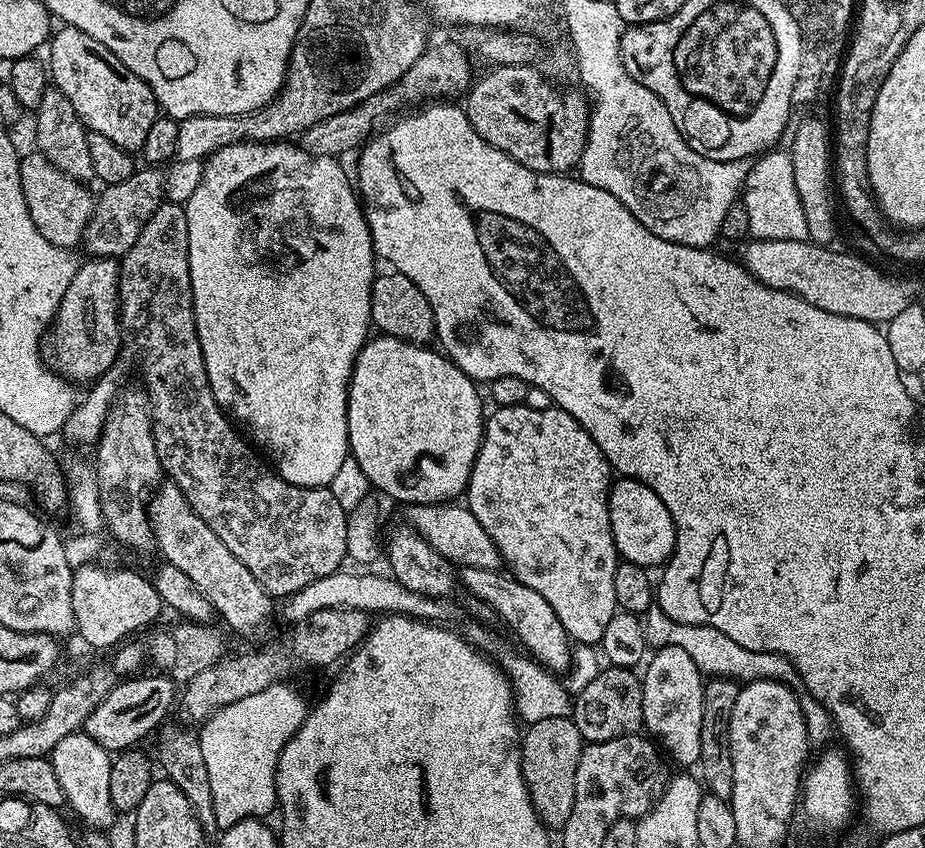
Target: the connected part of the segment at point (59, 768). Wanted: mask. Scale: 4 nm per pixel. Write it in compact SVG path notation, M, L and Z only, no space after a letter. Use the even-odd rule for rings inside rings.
M81 730L66 734L66 738L62 738L62 742L54 745L50 759L54 766L54 774L58 778L58 786L62 786L64 804L67 807L72 807L88 823L89 829L108 830L108 827L118 819L116 807L110 802L110 770L112 769L113 757L108 749L98 746L98 742L94 742L94 738L90 738Z

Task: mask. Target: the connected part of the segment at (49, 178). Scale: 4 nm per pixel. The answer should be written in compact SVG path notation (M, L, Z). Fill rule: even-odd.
M32 150L29 156L21 155L20 177L26 210L30 210L34 226L38 226L38 234L42 234L42 238L54 246L75 249L83 241L84 231L92 217L94 196L88 193L89 185L58 170L58 166L54 166L54 162L46 159L38 150Z

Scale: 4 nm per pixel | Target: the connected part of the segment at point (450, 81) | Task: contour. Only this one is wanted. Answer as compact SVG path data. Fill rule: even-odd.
M454 40L442 43L439 48L432 46L425 49L399 83L387 88L386 91L372 95L353 108L340 111L327 120L315 123L314 126L300 133L298 137L300 147L319 156L337 157L342 155L342 152L352 149L355 151L361 147L376 131L383 129L394 115L411 107L412 102L418 104L425 100L444 100L456 98L458 94L463 95L472 84L470 62L467 57L469 58L467 51ZM425 97L426 99L422 100Z

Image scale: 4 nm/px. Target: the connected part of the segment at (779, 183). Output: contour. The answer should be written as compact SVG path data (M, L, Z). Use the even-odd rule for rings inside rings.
M769 150L752 160L752 169L744 183L742 203L749 214L749 230L758 240L807 240L806 214L802 214L802 198L798 198L798 186L794 186L794 166L787 151Z

